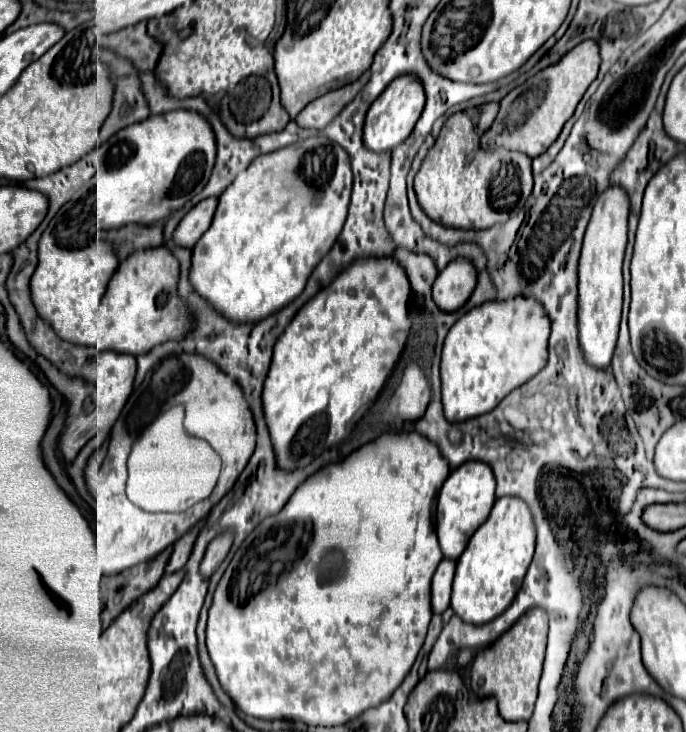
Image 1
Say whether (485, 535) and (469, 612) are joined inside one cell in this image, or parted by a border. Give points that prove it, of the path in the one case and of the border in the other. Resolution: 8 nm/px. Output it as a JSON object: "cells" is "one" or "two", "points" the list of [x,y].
{"cells":"one","points":[[476,571]]}

